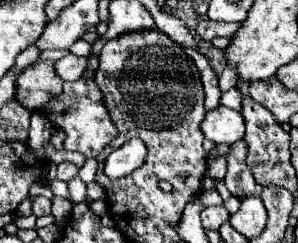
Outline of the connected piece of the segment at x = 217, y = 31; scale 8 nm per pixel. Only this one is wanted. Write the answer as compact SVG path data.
M203 19L197 29L195 35L201 41L211 41L213 37L233 37L233 33L239 29L239 23L213 23L209 19Z

